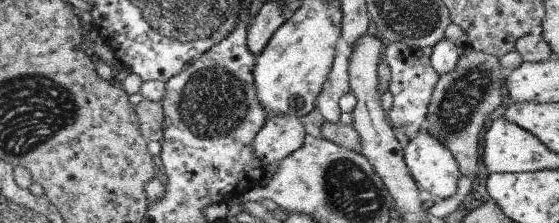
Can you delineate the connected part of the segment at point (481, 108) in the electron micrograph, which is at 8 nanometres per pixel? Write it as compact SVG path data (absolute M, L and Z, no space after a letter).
M468 48L461 55L453 71L440 76L432 92L425 129L428 135L436 138L452 152L464 177L476 177L479 163L479 133L483 131L491 113L501 104L501 87L505 77L499 58Z

